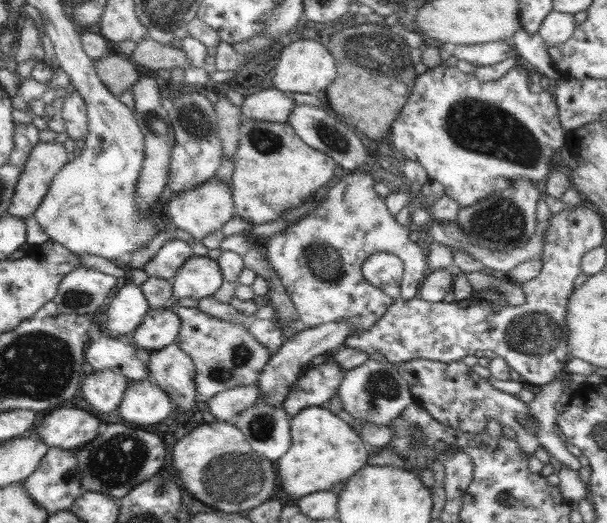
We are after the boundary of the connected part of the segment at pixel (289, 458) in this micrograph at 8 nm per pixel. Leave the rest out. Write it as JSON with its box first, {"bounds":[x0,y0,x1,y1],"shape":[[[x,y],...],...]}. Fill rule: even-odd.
{"bounds":[275,406,369,499],"shape":[[[326,406],[303,408],[289,419],[289,426],[289,452],[275,462],[275,470],[283,490],[293,498],[300,499],[317,491],[331,491],[334,485],[346,482],[367,464],[369,450],[359,433],[344,417],[335,415]]]}

